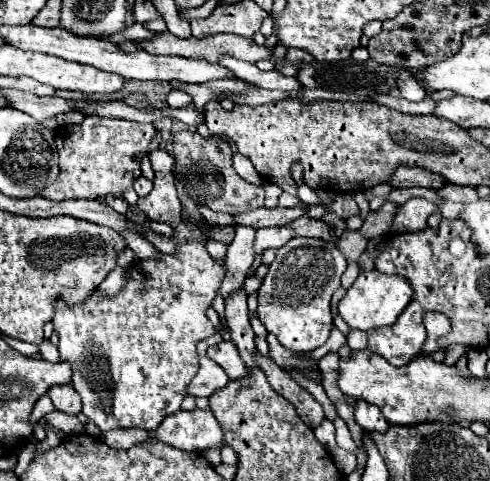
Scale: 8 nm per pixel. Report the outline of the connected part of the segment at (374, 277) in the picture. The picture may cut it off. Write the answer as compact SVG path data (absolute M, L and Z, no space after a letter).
M377 269L375 271L361 271L361 275L355 279L355 283L347 289L345 297L339 301L339 315L351 329L369 331L375 327L393 325L401 311L409 305L413 297L413 289L407 283L407 279L399 275L383 275Z

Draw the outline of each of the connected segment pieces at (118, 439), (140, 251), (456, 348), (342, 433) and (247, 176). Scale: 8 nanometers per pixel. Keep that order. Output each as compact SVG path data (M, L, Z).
M129 429L129 431L107 431L103 439L113 449L129 449L137 443L151 439L151 435L143 429Z
M123 231L121 233L121 237L127 241L127 245L137 253L137 257L139 259L159 259L159 251L145 239L145 237L141 237L141 235L135 235L135 233L127 233L127 231Z
M453 344L447 348L447 353L444 359L444 363L449 366L455 365L461 356L467 352L467 347L461 344Z
M341 417L335 419L335 429L337 429L337 445L341 449L345 449L345 451L357 451L355 443L353 443L353 439L349 435L349 429L347 429L347 425L345 425L345 421Z
M236 152L233 154L232 162L236 172L244 180L254 185L262 185L263 179L261 179L259 173L255 171L253 164L249 161L249 159L247 159L247 157L241 155L239 152Z

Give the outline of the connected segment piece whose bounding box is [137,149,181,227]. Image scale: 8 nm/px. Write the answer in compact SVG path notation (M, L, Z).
M157 149L149 155L149 159L155 171L153 189L147 197L141 197L137 201L137 207L151 221L161 221L169 223L171 227L177 227L181 223L181 201L175 189L173 157L165 149Z

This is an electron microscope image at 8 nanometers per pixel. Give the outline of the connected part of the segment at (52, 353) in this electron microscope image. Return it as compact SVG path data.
M43 339L43 341L39 343L39 353L41 353L41 357L43 357L45 361L51 361L51 363L59 363L59 361L61 361L57 347L55 347L49 339Z

